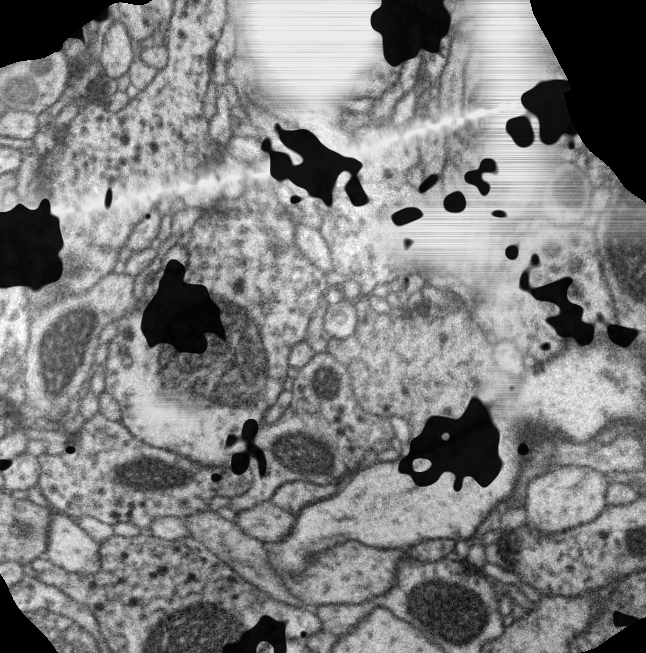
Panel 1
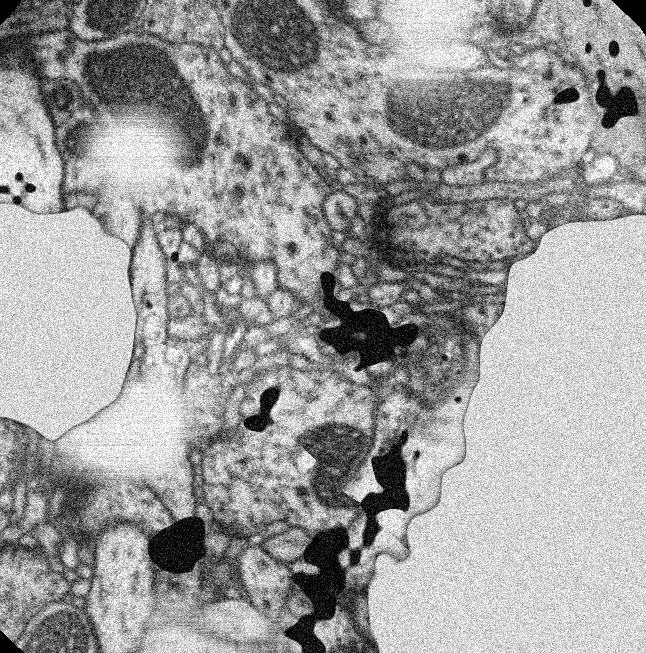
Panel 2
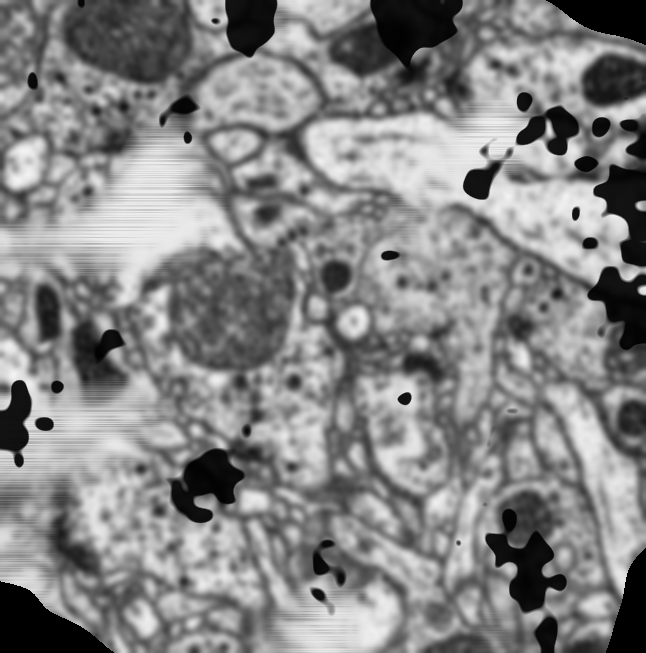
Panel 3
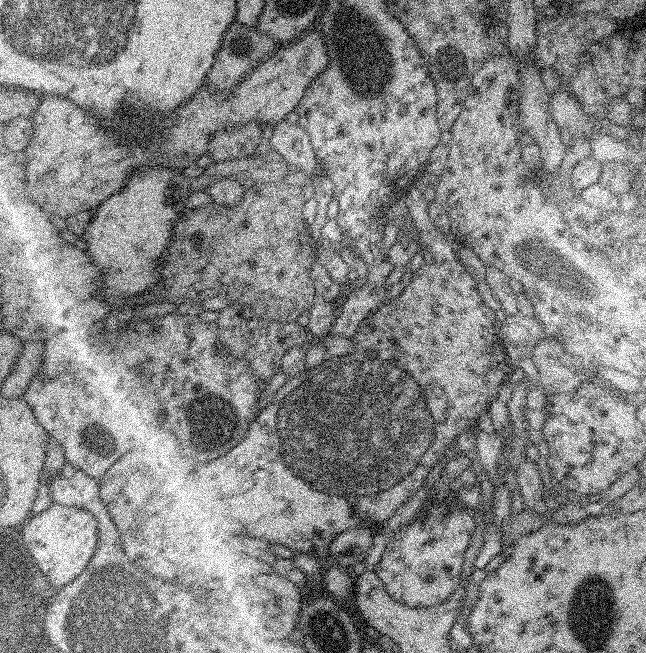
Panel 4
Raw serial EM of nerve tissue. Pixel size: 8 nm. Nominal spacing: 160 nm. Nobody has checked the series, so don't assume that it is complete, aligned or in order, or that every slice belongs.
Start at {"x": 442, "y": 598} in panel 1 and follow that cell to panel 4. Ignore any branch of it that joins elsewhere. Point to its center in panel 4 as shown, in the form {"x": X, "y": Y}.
{"x": 87, "y": 418}

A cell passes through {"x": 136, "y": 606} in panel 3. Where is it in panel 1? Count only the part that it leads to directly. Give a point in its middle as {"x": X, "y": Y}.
{"x": 117, "y": 54}

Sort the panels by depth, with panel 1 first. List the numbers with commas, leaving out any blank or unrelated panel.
1, 3, 4, 2

